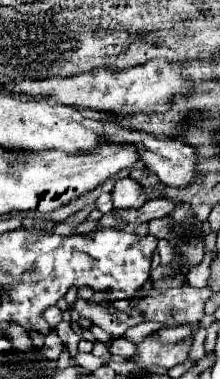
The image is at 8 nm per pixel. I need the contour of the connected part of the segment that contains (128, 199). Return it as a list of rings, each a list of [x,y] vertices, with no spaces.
[[[131,177],[119,179],[111,191],[113,207],[115,209],[129,209],[129,207],[141,207],[147,201],[147,191],[143,185],[133,181]]]

